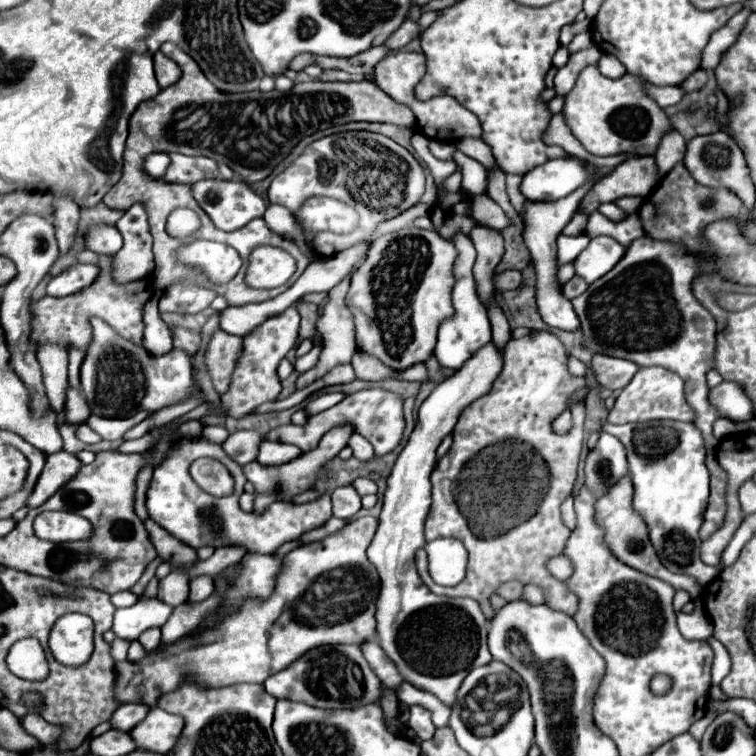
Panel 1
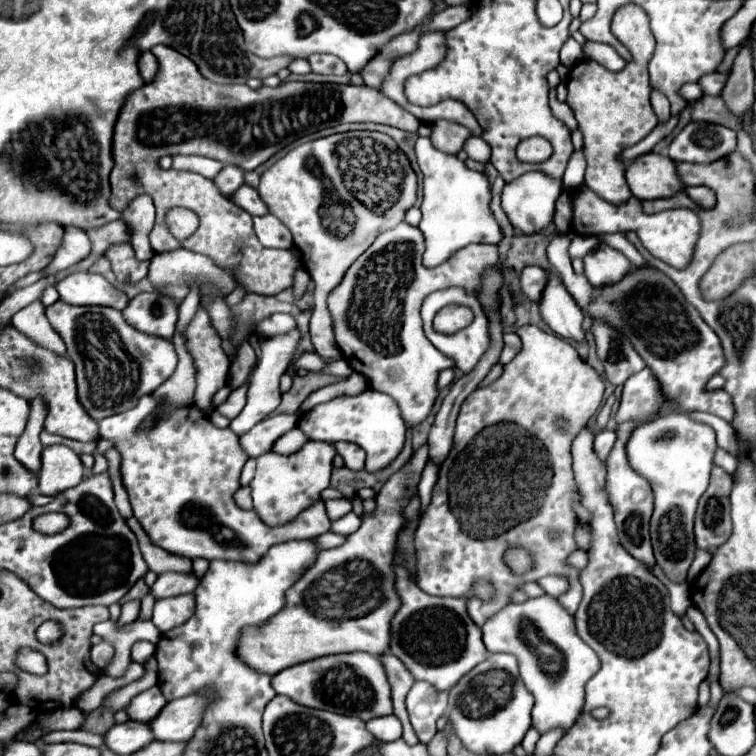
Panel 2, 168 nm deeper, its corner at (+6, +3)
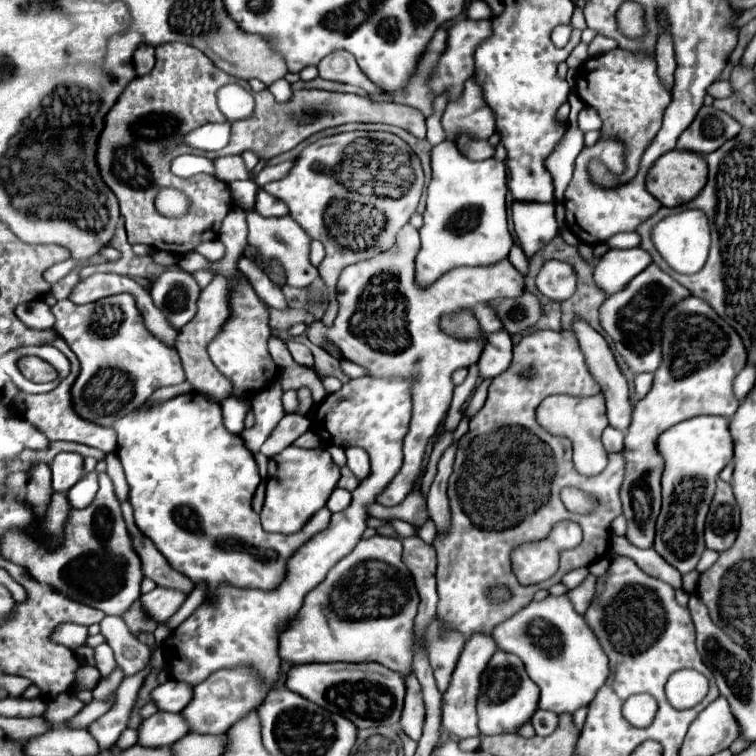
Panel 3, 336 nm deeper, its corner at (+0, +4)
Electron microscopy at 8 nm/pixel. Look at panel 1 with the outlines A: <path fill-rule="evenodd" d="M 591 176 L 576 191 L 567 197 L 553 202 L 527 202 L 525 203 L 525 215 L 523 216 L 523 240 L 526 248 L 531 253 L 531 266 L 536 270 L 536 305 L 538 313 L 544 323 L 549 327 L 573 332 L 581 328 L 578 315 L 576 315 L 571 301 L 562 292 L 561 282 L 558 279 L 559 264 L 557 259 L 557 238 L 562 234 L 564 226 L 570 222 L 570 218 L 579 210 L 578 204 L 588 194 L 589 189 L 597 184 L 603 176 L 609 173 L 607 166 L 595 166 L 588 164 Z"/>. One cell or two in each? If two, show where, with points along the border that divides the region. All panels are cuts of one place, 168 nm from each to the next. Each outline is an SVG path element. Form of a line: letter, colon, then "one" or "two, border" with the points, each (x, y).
A: one

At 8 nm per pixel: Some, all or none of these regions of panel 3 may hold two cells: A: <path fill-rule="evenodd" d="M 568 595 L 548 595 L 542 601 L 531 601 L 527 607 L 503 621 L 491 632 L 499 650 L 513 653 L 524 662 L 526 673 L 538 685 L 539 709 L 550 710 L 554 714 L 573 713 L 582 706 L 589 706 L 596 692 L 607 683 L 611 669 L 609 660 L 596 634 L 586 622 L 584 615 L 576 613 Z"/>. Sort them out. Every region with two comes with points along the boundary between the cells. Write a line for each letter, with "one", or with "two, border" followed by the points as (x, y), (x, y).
A: one

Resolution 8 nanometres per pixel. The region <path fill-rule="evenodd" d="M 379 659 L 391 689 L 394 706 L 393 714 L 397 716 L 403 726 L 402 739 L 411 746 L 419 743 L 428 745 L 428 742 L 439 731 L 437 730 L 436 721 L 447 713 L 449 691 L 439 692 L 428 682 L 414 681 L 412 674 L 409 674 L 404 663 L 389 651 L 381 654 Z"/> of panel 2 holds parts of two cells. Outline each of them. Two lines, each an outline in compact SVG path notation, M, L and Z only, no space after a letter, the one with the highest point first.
M389 651L384 652L379 656L381 666L385 670L386 679L391 689L394 712L403 726L402 739L411 746L420 743L420 739L416 737L411 722L409 721L409 714L405 704L406 695L414 685L414 678L409 674L404 663L400 659L393 656Z
M414 681L406 695L409 721L420 743L428 745L439 731L436 721L447 713L449 691L439 692L428 682Z

